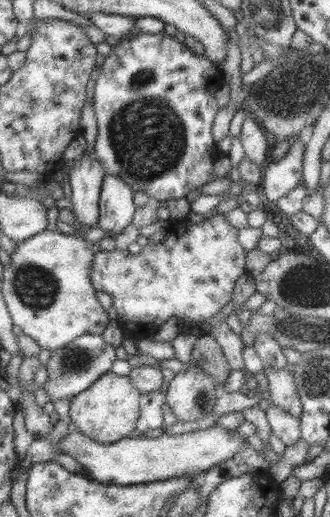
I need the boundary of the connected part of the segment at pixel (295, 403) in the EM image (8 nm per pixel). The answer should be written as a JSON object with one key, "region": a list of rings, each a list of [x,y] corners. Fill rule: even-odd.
{"region":[[[265,367],[263,375],[267,379],[270,403],[298,418],[301,414],[301,401],[295,388],[293,372],[286,368]]]}

